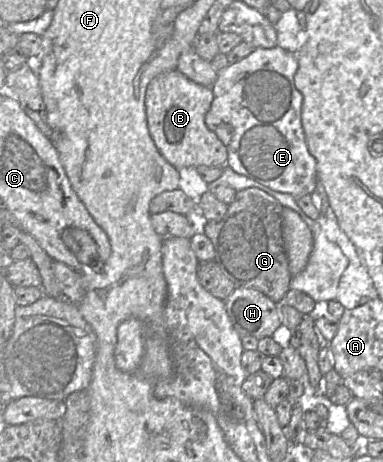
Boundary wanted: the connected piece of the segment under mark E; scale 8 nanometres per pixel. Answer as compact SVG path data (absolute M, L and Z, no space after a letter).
M279 46L256 48L245 58L218 71L211 87L214 98L205 116L206 126L227 148L228 167L272 190L293 197L311 195L318 186L316 160L308 150L301 122L303 96L294 82L297 69L297 54Z

